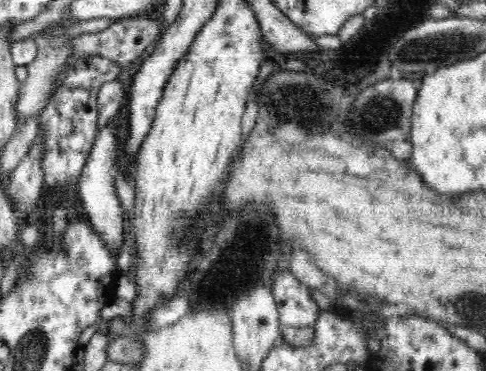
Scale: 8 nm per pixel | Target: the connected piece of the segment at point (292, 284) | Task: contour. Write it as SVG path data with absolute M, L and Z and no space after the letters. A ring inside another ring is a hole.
M281 273L275 277L271 289L276 301L280 323L293 327L315 328L319 317L319 306L313 298L309 288L289 273Z

